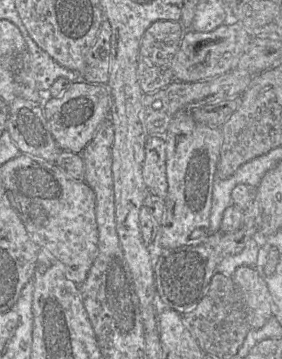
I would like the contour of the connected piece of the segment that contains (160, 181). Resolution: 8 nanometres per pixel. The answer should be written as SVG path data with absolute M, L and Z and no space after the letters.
M149 136L145 144L142 176L149 193L164 200L167 196L166 143L163 136Z

